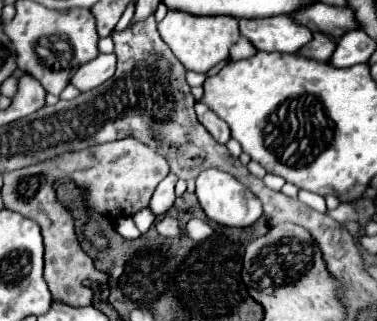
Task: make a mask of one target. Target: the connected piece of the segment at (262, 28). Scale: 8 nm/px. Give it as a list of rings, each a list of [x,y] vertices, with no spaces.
[[[291,16],[275,18],[241,18],[241,34],[257,48],[265,52],[297,52],[311,42],[311,30],[295,22]]]

